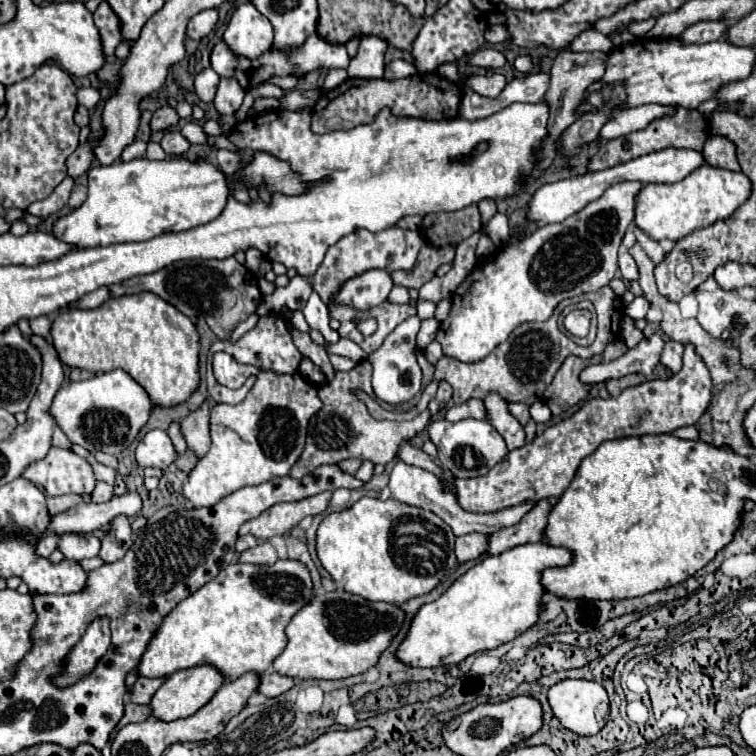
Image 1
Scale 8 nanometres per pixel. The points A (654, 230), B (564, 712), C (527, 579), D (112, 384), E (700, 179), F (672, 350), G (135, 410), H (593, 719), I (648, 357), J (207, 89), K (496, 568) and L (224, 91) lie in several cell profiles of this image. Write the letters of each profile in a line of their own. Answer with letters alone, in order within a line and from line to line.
A E
B H
C K
D G
F
I
J
L

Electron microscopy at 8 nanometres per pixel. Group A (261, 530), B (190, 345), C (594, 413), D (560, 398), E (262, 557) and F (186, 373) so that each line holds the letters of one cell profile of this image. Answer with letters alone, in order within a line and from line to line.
A
B F
C
D
E

